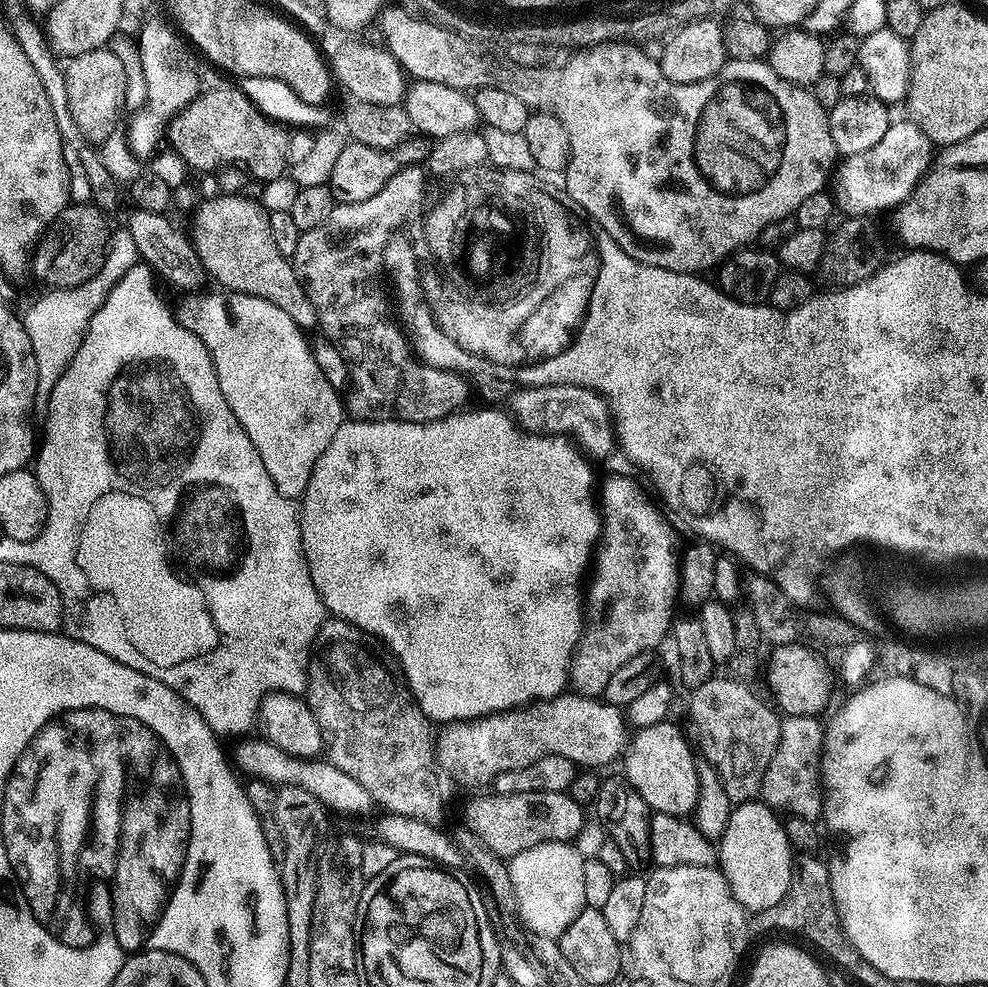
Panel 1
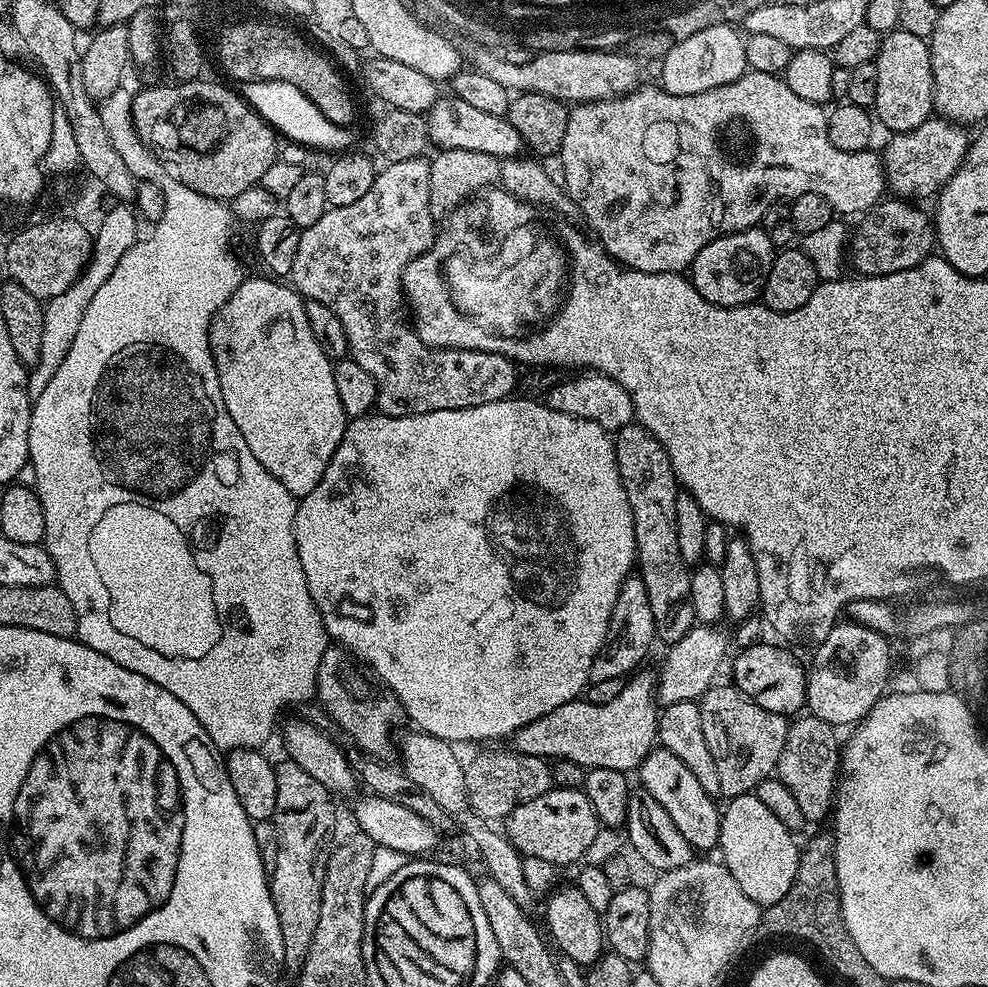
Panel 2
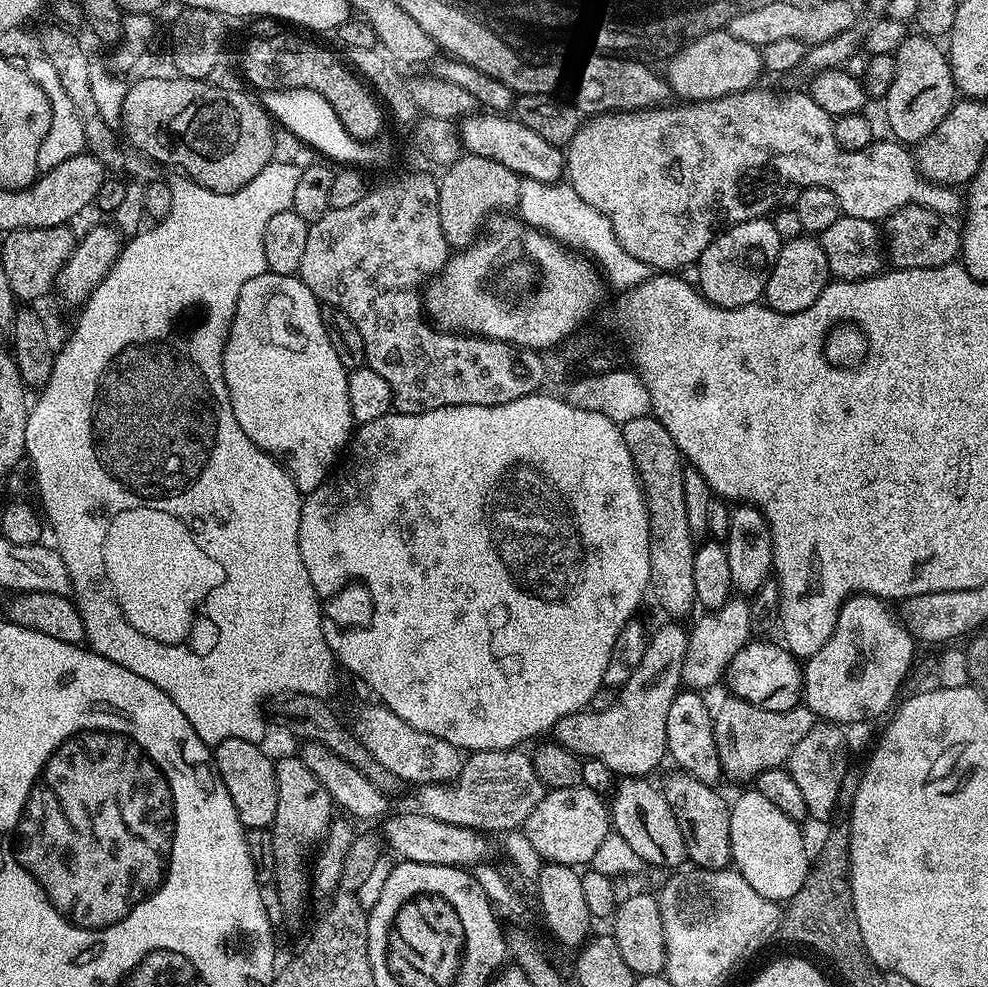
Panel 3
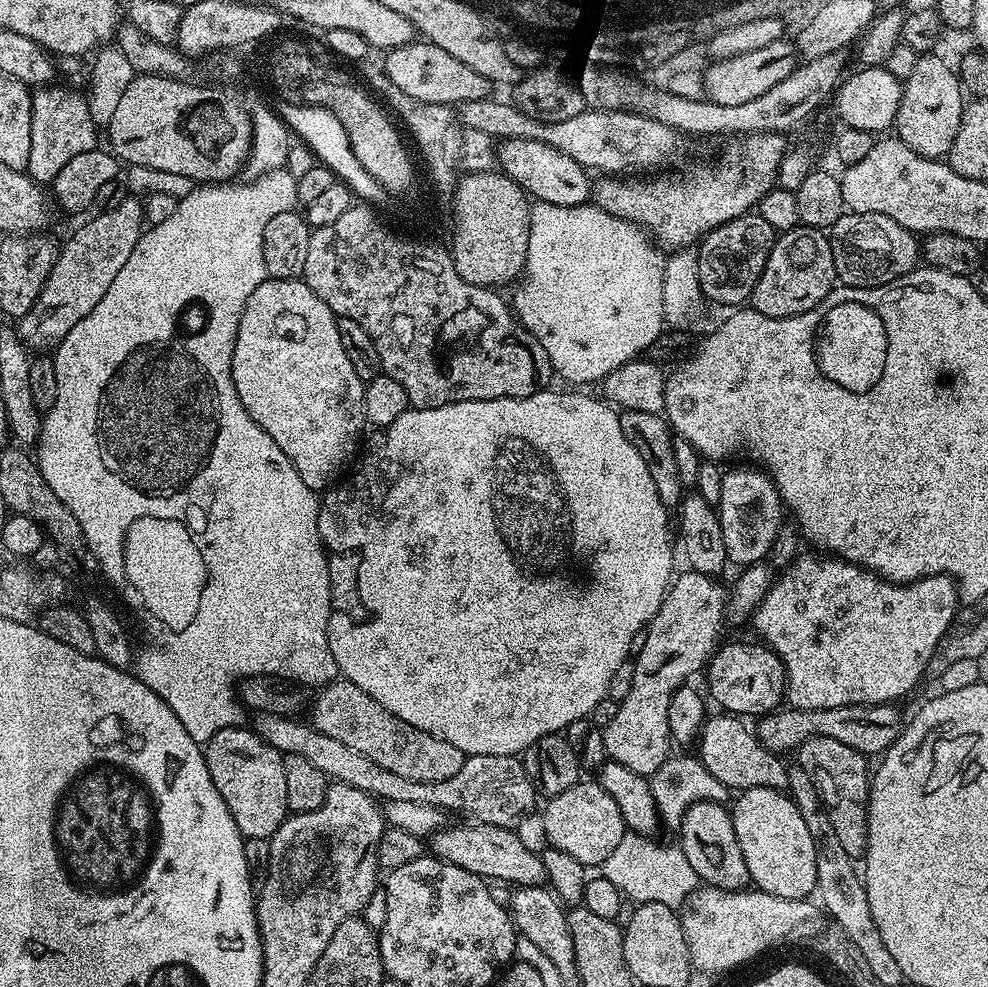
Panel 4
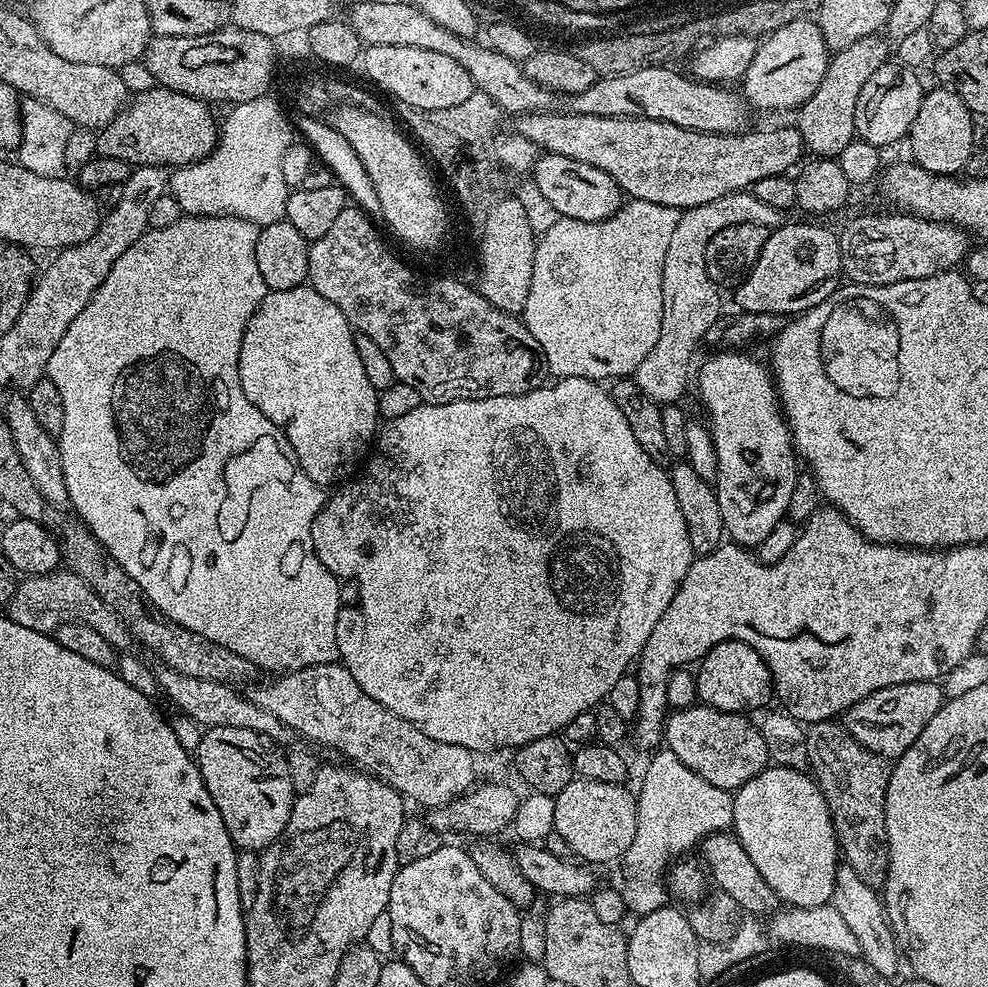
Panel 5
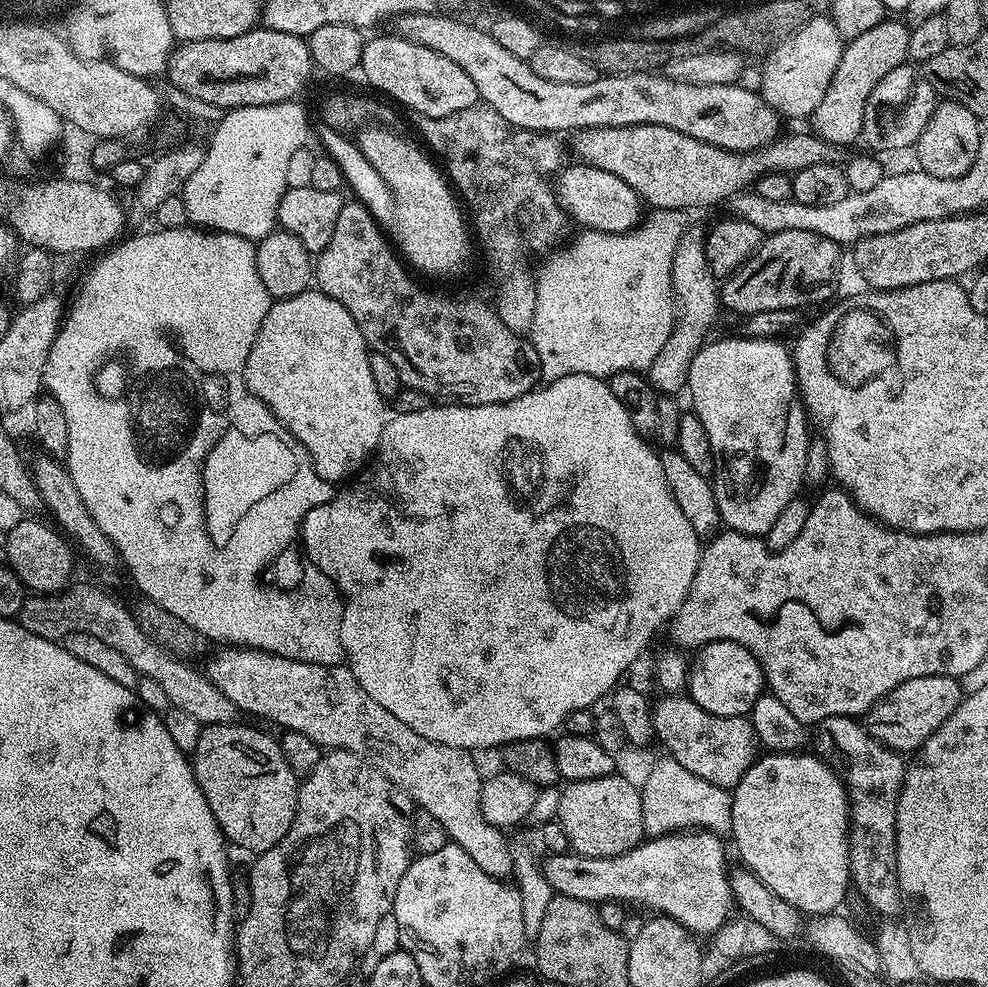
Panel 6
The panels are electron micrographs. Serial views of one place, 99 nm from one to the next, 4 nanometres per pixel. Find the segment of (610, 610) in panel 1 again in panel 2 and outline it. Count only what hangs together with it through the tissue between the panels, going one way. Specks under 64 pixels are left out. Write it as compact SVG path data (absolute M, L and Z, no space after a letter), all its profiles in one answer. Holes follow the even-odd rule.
M633 574L620 587L618 602L614 606L614 614L608 627L608 643L604 645L603 653L597 656L592 664L592 680L624 678L635 673L643 665L640 663L647 658L648 651L652 648L652 640L656 639L656 623L650 610L648 591L639 575Z

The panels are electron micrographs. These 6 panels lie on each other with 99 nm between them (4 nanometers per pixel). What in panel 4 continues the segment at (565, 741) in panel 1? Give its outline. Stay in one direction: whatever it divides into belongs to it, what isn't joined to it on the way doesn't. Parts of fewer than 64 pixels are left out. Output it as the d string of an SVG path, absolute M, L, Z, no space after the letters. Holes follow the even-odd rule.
M684 570L669 584L658 614L654 614L646 626L639 645L640 653L638 648L632 664L634 678L630 694L620 701L618 715L612 719L610 726L604 728L608 759L630 766L634 774L650 778L673 751L670 698L674 698L674 690L692 678L688 676L707 665L722 640L720 631L726 625L726 588L720 582L717 577Z

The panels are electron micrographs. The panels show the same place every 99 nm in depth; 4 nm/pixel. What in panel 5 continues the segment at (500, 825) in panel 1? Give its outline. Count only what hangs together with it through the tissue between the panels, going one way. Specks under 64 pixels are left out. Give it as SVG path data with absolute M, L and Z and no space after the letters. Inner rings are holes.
M573 778L566 790L554 797L553 826L559 836L566 838L573 857L597 866L619 861L630 850L636 833L636 796L626 789L624 784Z

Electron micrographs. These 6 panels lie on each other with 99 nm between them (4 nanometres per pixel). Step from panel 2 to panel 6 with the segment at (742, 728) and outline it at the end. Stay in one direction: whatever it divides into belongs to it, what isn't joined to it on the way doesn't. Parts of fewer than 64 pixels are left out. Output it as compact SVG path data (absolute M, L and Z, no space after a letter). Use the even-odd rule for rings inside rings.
M923 676L910 678L910 682L902 682L902 686L894 686L890 694L886 694L863 717L862 723L868 733L887 748L893 748L901 754L915 753L924 747L924 743L958 710L962 693L960 681L955 676Z

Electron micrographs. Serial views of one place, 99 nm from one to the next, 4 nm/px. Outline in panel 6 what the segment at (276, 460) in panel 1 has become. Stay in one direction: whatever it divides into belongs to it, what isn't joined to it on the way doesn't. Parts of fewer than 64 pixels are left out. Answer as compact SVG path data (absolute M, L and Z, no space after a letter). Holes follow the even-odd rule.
M309 290L272 303L266 318L262 318L262 330L258 330L254 346L250 346L244 381L280 419L282 426L302 442L310 454L314 470L323 480L344 482L355 477L380 446L386 423L386 401L382 394L378 394L374 377L370 374L368 343L364 341L362 330L358 330L358 322L350 318L350 310L322 291Z

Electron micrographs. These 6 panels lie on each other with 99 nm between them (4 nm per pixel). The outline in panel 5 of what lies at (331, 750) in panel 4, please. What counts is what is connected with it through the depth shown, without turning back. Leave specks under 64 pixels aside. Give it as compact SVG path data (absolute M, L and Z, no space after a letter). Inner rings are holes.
M163 666L155 669L156 680L160 683L160 691L180 712L185 712L194 723L204 728L214 726L238 726L242 730L254 730L266 738L270 738L278 746L288 746L293 743L294 733L286 722L274 718L270 710L258 706L243 691L237 690L231 684L210 682L202 678L186 678L180 676L172 668Z

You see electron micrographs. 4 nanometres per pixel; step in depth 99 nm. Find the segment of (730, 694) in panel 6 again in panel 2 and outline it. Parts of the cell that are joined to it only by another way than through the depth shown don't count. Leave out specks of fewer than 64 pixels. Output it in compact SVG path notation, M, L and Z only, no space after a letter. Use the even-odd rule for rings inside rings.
M761 642L749 648L741 648L735 654L737 656L732 664L731 679L735 687L745 692L754 702L758 702L762 710L792 718L805 707L808 698L806 668L805 665L800 665L800 660L794 653L787 652L776 644Z

